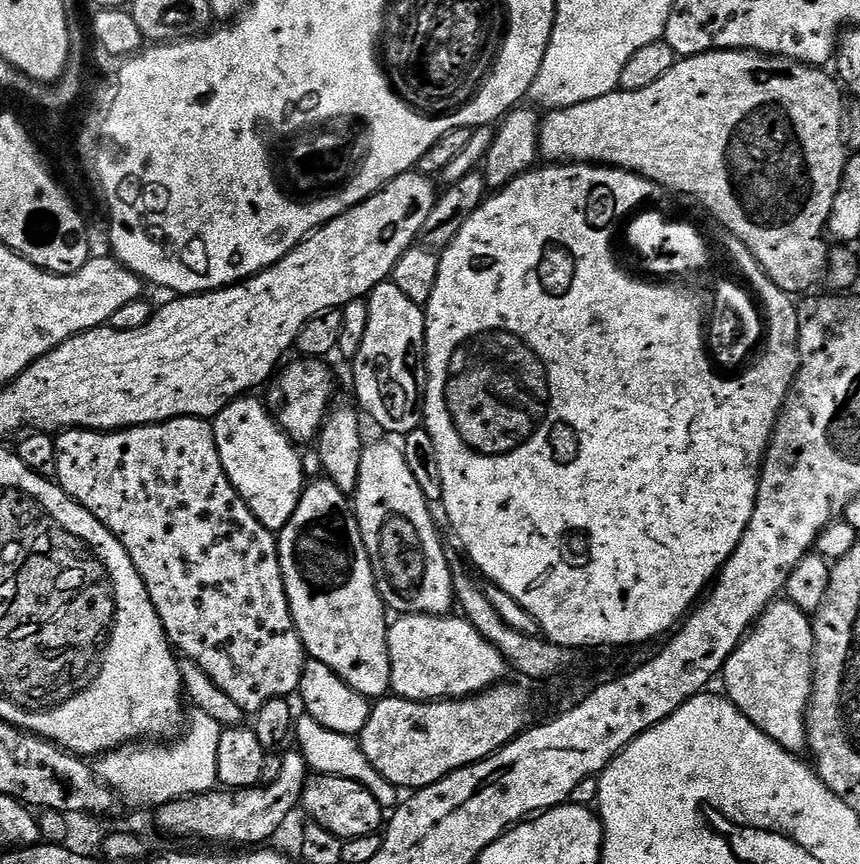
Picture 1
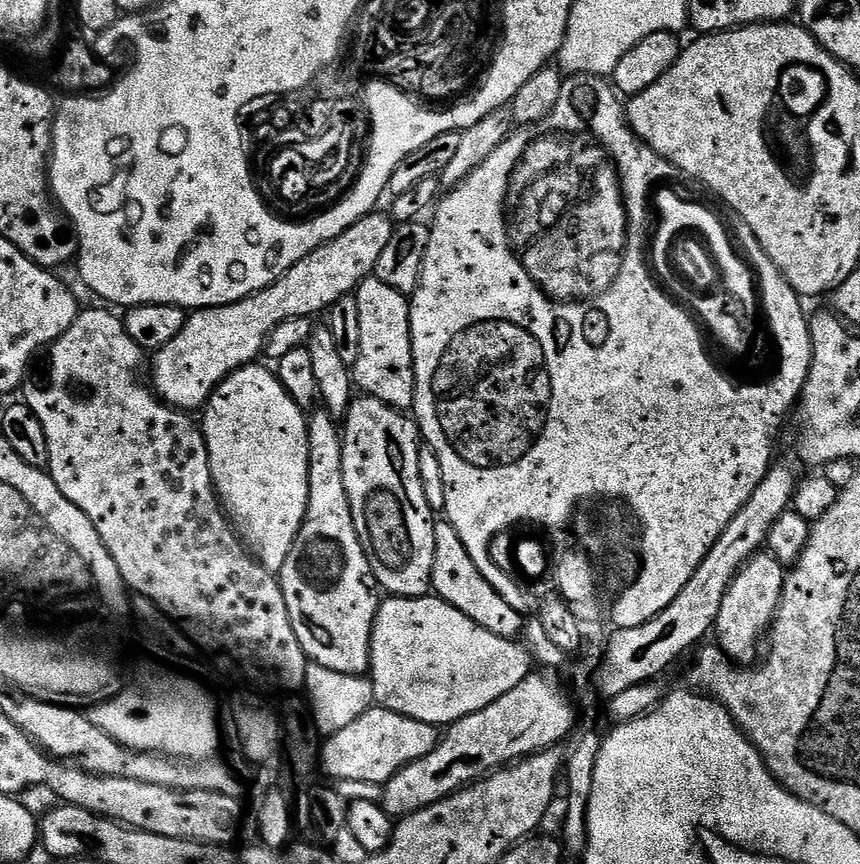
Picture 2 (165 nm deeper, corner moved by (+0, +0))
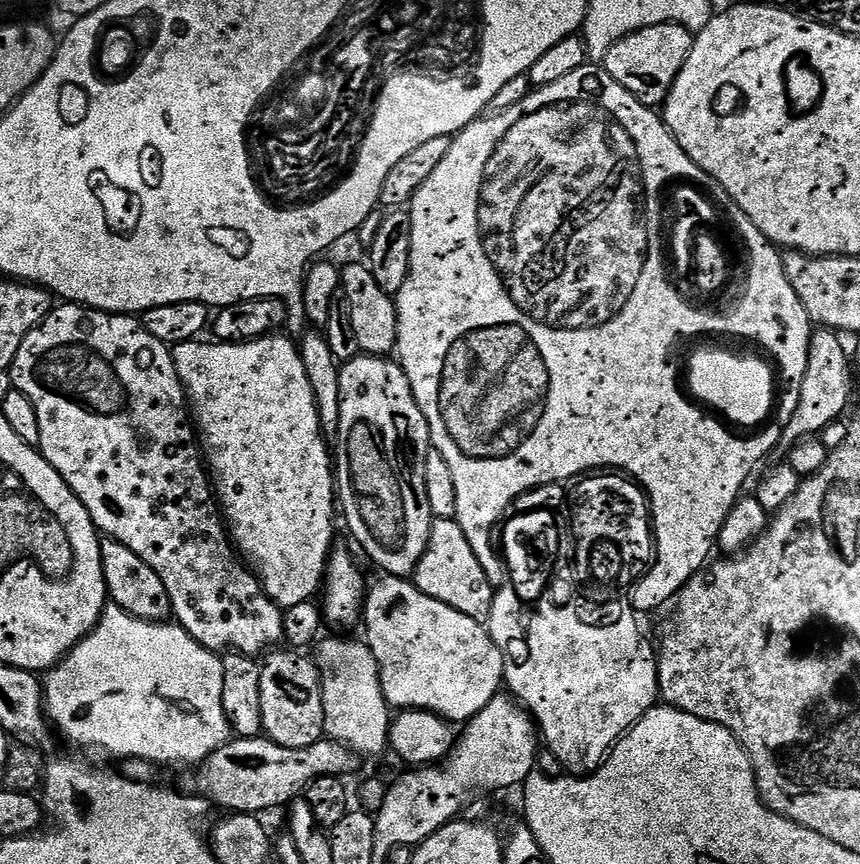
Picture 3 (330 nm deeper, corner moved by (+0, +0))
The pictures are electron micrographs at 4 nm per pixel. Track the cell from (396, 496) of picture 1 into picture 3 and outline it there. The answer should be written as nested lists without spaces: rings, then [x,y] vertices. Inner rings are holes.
[[[361,354],[355,356],[353,360],[347,361],[340,369],[340,421],[336,427],[334,437],[334,479],[338,489],[338,504],[342,509],[342,520],[348,523],[348,528],[352,531],[352,536],[364,547],[364,552],[381,568],[381,573],[398,576],[411,577],[416,571],[418,562],[428,545],[432,521],[434,519],[430,510],[430,498],[426,498],[426,458],[428,450],[432,447],[432,435],[428,429],[426,418],[410,390],[410,382],[406,374],[401,370],[399,363],[395,359],[383,356],[369,356]]]

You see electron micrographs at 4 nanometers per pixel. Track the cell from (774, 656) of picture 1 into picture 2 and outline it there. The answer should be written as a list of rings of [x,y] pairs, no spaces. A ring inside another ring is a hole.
[[[771,554],[753,556],[736,576],[730,590],[726,592],[726,598],[722,600],[722,610],[718,614],[714,629],[714,636],[720,639],[717,640],[718,647],[729,660],[748,666],[757,659],[756,643],[763,636],[765,639],[766,633],[773,627],[776,613],[780,609],[785,579],[785,565],[780,563],[777,556]]]

